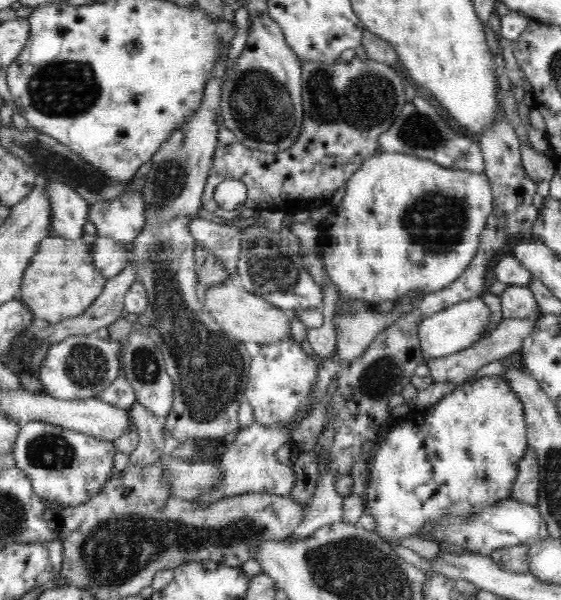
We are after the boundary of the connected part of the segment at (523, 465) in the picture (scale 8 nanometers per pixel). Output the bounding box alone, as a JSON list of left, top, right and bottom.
[511,447,540,507]

